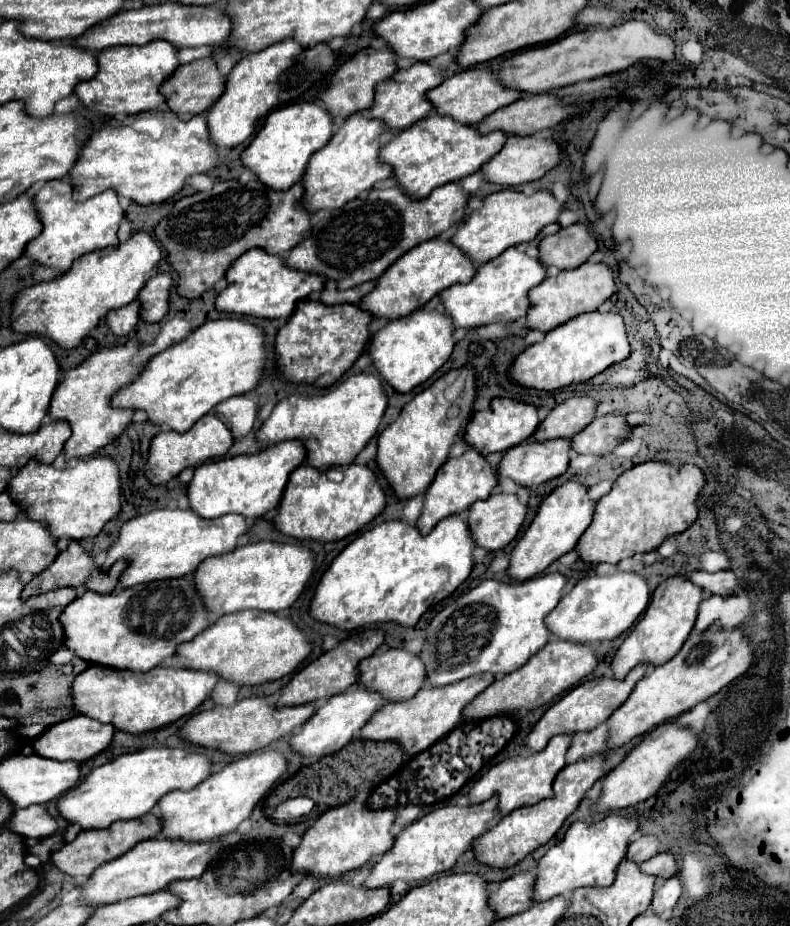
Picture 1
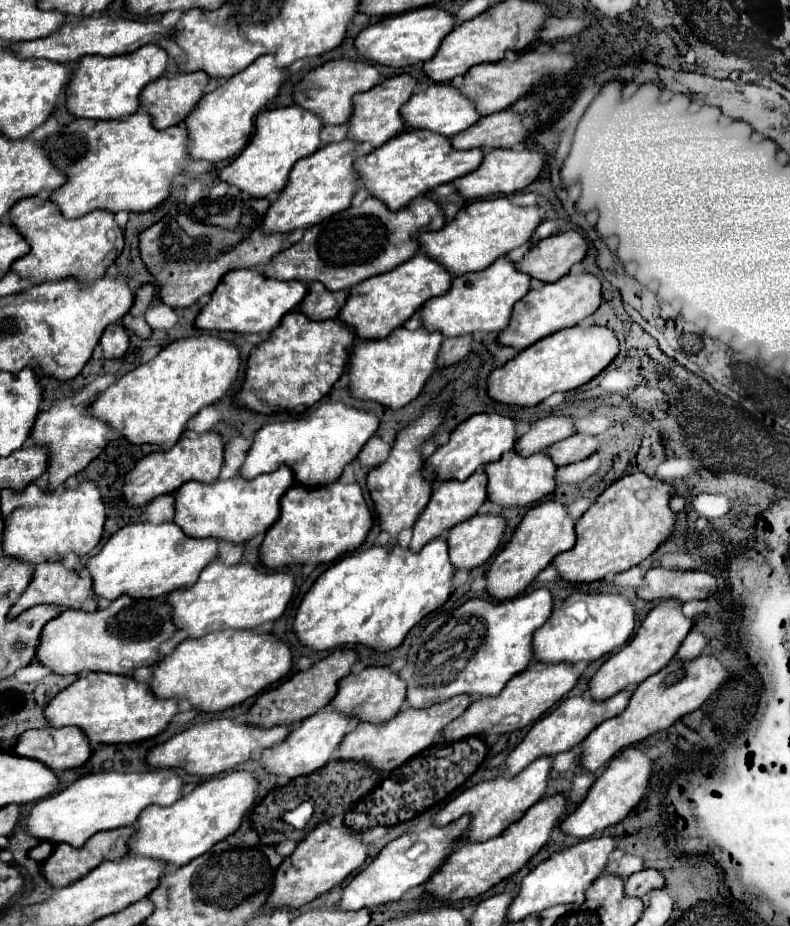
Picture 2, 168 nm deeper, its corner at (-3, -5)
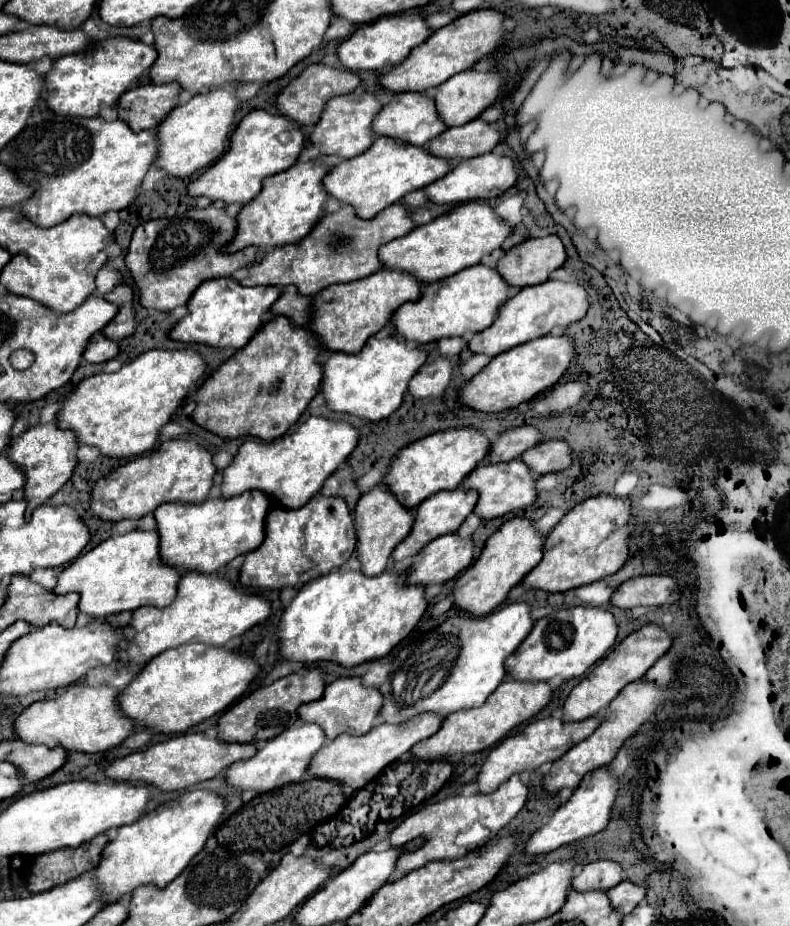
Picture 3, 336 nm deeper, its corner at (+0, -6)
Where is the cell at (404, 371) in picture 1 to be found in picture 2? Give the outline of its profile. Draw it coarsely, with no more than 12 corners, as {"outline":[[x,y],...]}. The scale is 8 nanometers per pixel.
{"outline":[[394,329],[348,357],[354,399],[402,409],[442,345],[438,331]]}

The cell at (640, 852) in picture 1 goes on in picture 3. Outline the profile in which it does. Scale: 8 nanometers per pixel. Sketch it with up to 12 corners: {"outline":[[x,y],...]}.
{"outline":[[617,862],[585,864],[573,890],[609,890],[623,880]]}

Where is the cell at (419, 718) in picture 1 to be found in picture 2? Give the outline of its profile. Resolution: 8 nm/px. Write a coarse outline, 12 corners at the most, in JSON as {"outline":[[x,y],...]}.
{"outline":[[470,703],[408,707],[358,723],[338,759],[390,773],[432,743]]}

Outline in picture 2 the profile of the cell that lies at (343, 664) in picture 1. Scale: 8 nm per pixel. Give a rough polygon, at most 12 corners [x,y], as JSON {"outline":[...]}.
{"outline":[[338,649],[262,693],[248,725],[294,725],[326,707],[356,653]]}

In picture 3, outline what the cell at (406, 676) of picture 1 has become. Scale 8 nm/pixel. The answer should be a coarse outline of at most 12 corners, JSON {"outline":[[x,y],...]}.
{"outline":[[359,676],[337,678],[299,708],[329,740],[367,734],[383,694]]}

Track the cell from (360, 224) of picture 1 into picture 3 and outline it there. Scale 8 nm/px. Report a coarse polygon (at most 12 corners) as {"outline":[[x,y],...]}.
{"outline":[[401,202],[361,220],[325,214],[277,246],[243,286],[295,284],[315,296],[383,268],[379,246],[417,224]]}

